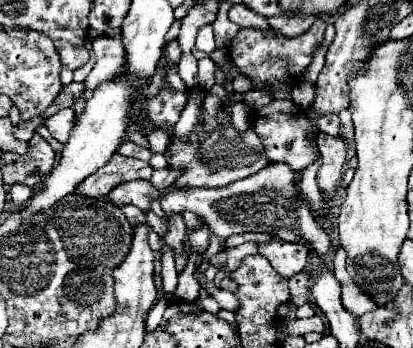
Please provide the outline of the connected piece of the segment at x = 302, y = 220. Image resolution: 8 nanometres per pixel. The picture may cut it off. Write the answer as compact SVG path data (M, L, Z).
M270 162L260 172L232 182L224 188L194 188L194 190L172 190L162 196L162 210L166 216L172 216L172 208L184 208L198 214L210 230L220 236L228 238L230 234L244 234L244 232L268 232L278 236L286 242L308 244L320 256L330 252L330 238L316 222L314 210L306 204L296 188L298 174L282 162Z

